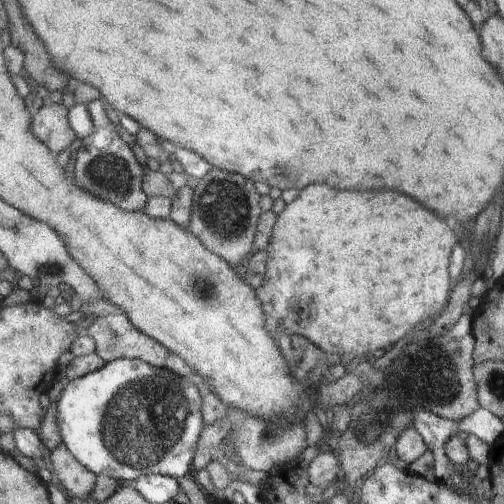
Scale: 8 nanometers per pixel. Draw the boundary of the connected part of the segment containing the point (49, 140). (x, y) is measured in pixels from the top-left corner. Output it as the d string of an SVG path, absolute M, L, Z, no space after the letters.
M63 103L43 105L35 114L35 120L32 128L36 128L36 136L40 136L54 152L68 150L74 144L76 132L71 123L71 109Z

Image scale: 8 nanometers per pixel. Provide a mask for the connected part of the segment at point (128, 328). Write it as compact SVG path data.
M127 313L106 315L96 318L95 322L87 330L88 335L97 342L97 353L107 362L126 358L138 358L146 360L158 367L166 367L171 350L164 346L159 340L154 340L147 333L136 328L135 324L128 318Z

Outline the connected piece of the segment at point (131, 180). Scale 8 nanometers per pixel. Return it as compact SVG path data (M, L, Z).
M94 100L87 107L96 124L96 132L84 139L84 144L79 150L75 162L74 180L76 184L80 184L80 188L92 192L92 196L100 196L102 200L118 204L120 208L126 208L132 212L146 210L150 197L144 188L144 178L149 170L136 158L134 150L130 148L130 143L122 139L118 128L108 118L108 112L104 110L102 100Z

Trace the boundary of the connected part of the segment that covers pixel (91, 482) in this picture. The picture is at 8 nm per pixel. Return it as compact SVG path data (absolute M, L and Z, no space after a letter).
M63 442L49 456L55 465L57 483L69 495L81 499L91 497L99 475L84 466Z

